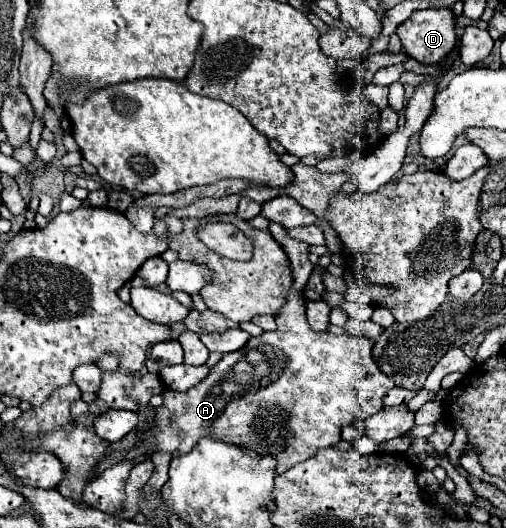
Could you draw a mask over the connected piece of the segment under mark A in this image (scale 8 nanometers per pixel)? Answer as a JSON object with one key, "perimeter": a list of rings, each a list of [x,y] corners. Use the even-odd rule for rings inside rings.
{"perimeter":[[[270,223],[268,231],[284,251],[292,263],[294,287],[290,289],[288,301],[282,307],[282,313],[276,317],[278,329],[272,333],[262,333],[260,337],[252,337],[242,349],[224,355],[216,367],[208,373],[204,381],[194,385],[192,389],[180,393],[166,389],[162,393],[164,405],[156,409],[154,429],[144,433],[142,443],[154,443],[154,451],[166,451],[174,457],[186,455],[196,447],[202,437],[214,437],[226,441],[230,445],[238,445],[244,449],[254,449],[260,455],[272,455],[278,461],[276,473],[284,473],[296,463],[312,457],[318,449],[332,447],[340,443],[340,431],[344,425],[356,419],[368,419],[376,415],[384,407],[384,393],[394,387],[394,381],[386,377],[372,359],[374,341],[368,337],[356,337],[350,333],[332,335],[332,333],[314,333],[306,321],[306,311],[302,307],[302,289],[314,269],[308,255],[308,245],[288,237],[288,231],[282,225]]]}

